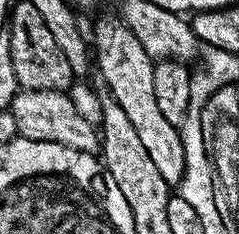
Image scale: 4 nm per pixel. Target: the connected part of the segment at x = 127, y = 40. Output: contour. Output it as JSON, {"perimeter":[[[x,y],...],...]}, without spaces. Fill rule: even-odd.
{"perimeter":[[[107,16],[95,24],[95,40],[93,36],[93,60],[99,64],[99,72],[107,83],[106,91],[125,110],[129,122],[141,137],[145,151],[157,166],[161,178],[165,178],[168,186],[179,186],[185,174],[185,146],[182,145],[182,134],[178,127],[161,114],[157,106],[157,97],[153,90],[153,74],[156,61],[145,54],[145,46],[137,42],[133,30],[123,23],[122,19]]]}

